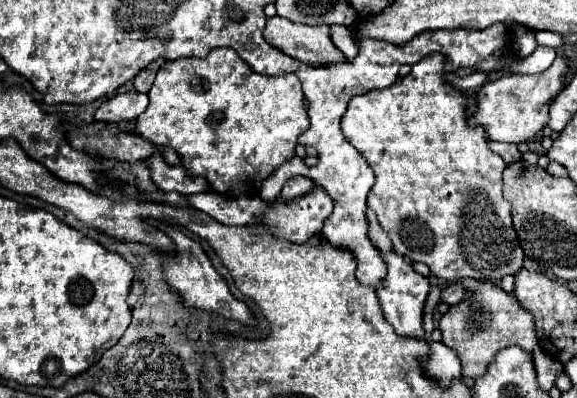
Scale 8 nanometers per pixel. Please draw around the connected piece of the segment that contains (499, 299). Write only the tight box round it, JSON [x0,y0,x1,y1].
[439,283,537,379]

